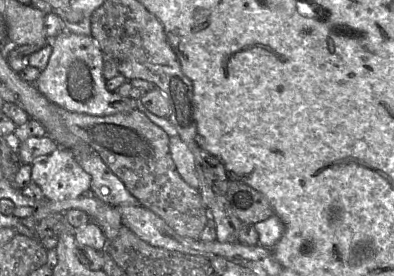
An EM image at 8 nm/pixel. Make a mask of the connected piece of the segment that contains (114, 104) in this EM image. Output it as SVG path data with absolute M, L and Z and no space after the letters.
M62 32L51 39L52 52L46 68L36 81L37 89L50 102L71 112L94 116L107 116L136 110L139 101L122 97L107 89L103 75L105 56L91 35Z

